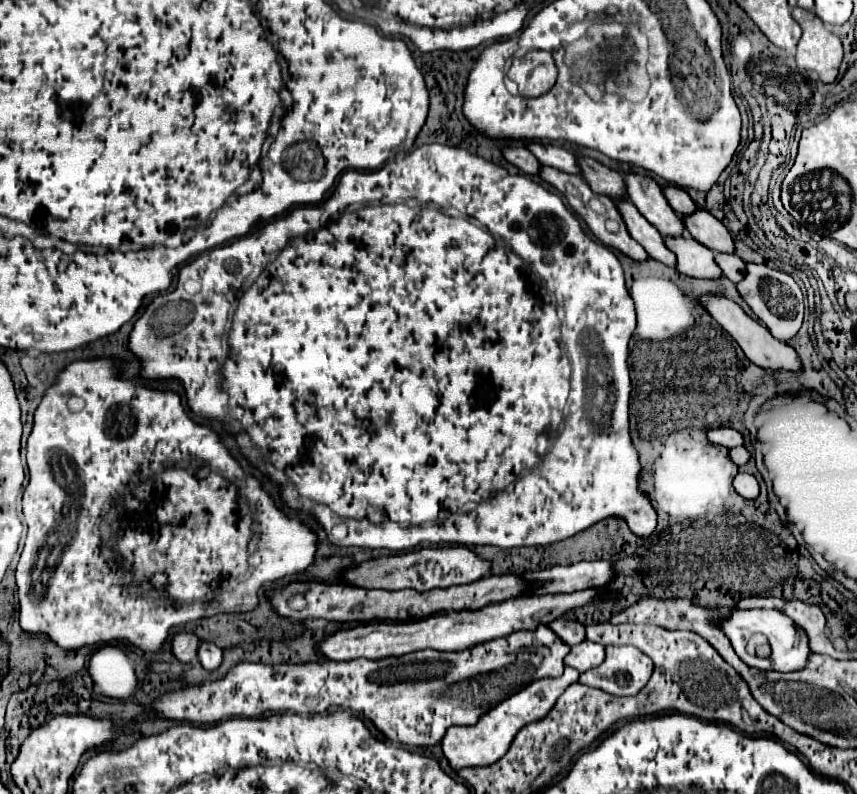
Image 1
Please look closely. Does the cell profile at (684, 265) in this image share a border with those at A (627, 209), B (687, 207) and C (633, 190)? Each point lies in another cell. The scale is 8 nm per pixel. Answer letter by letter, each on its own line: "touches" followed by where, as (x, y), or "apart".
A: touches (672, 251)
B: apart
C: touches (676, 236)

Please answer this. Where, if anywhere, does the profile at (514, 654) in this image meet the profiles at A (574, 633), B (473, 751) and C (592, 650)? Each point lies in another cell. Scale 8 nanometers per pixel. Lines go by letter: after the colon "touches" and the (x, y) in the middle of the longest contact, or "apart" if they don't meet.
A: touches (559, 636)
B: touches (501, 701)
C: touches (566, 655)

